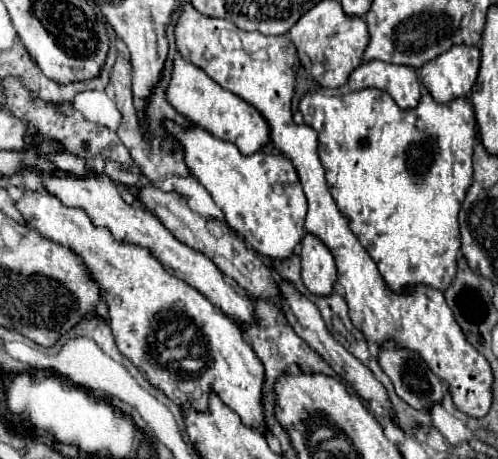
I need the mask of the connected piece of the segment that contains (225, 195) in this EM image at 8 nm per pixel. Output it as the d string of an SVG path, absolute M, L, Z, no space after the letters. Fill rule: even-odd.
M167 123L167 129L183 143L187 167L211 193L217 207L225 213L229 227L259 255L275 261L289 259L305 235L303 223L307 215L307 199L291 159L283 153L263 151L241 155L233 143L221 141L201 127L181 129L175 123ZM277 183L283 185L281 193L275 193Z

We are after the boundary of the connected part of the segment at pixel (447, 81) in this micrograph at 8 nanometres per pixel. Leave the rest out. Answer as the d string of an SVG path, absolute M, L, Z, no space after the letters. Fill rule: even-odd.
M455 45L419 69L421 83L435 101L467 97L475 85L481 53L473 45Z

